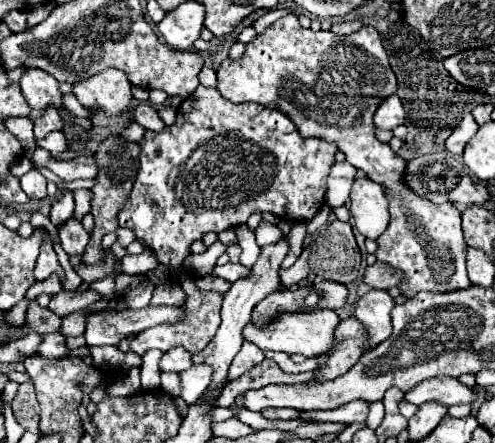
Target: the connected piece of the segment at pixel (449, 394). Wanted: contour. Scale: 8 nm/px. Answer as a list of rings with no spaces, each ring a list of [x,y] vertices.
[[[433,377],[433,379],[427,379],[425,383],[419,383],[413,389],[409,389],[405,393],[405,399],[415,405],[435,401],[445,407],[451,407],[457,403],[473,403],[477,399],[477,393],[473,389],[461,385],[453,377]]]

